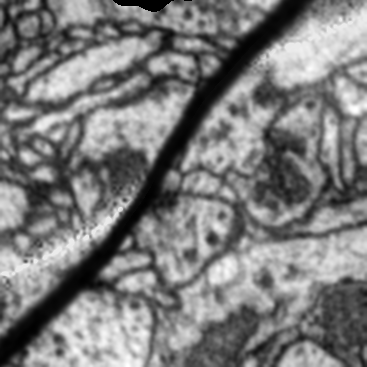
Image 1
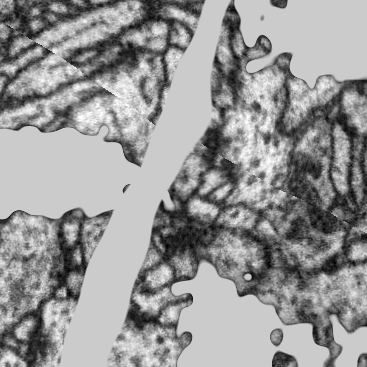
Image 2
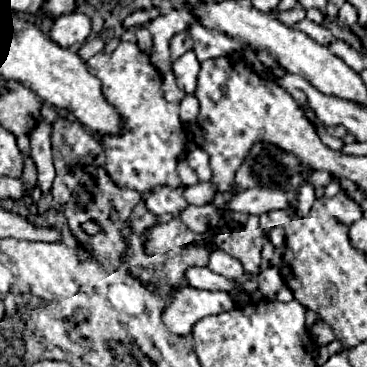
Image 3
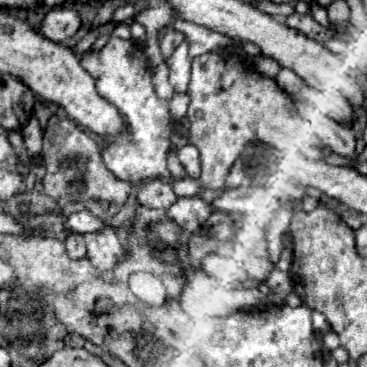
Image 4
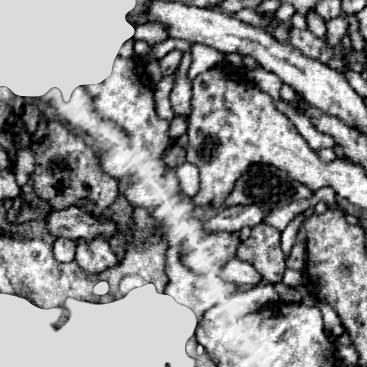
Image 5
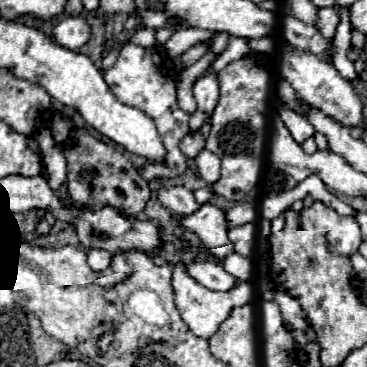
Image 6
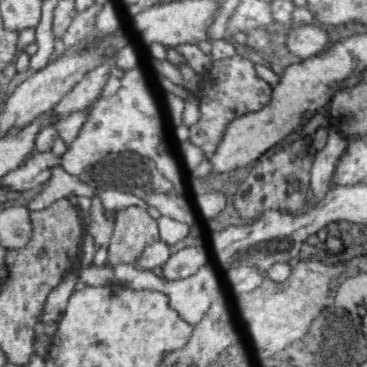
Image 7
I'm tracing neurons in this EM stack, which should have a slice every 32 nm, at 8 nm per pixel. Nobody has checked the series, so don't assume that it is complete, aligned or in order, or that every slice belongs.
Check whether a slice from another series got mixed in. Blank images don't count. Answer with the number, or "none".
none

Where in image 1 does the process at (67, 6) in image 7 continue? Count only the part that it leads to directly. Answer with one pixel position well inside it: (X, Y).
(29, 27)

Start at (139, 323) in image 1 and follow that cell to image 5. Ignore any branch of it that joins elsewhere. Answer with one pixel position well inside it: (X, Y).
(279, 357)

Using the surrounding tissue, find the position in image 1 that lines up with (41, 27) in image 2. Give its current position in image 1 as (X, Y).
(68, 52)

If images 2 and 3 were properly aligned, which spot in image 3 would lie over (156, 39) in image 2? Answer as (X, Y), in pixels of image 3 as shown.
(207, 44)

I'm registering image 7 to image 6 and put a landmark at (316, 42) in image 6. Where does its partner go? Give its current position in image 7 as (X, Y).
(69, 34)

